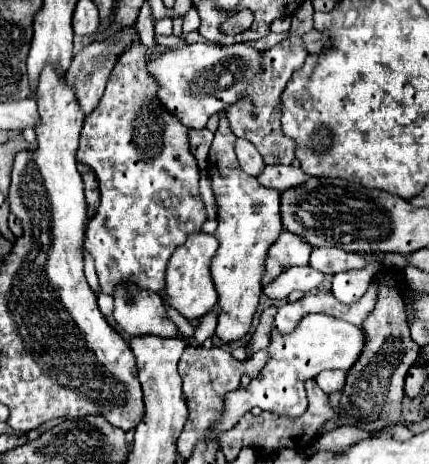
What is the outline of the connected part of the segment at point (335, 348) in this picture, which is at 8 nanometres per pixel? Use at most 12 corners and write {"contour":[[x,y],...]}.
{"contour":[[308,314],[274,332],[270,360],[248,388],[226,394],[218,430],[254,406],[300,418],[304,380],[348,372],[360,326]]}

